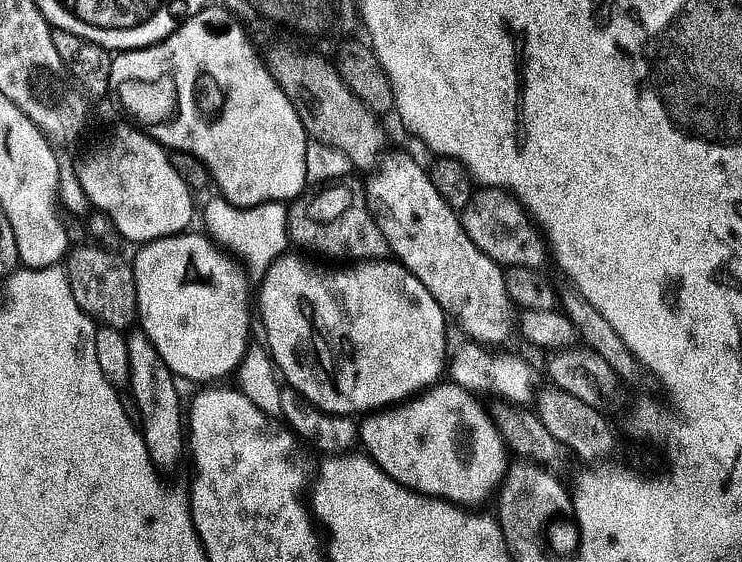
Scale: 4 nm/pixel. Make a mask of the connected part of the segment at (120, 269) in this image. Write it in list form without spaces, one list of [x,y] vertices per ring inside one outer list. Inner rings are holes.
[[[73,247],[66,257],[66,271],[74,298],[82,311],[91,316],[97,325],[128,330],[138,320],[136,274],[131,263],[123,264],[109,249]]]

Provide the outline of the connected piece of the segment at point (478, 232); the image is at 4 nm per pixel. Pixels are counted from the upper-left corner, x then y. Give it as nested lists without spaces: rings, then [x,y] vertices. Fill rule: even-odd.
[[[481,187],[473,195],[472,201],[462,209],[464,232],[490,257],[495,264],[509,268],[543,269],[543,264],[550,260],[550,249],[535,220],[521,206],[519,200],[502,188]]]

